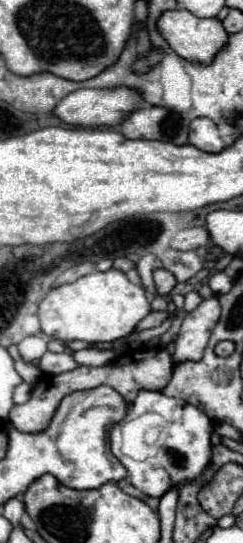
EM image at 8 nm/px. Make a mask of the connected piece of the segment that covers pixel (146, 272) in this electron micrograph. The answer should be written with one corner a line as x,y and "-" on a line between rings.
146,254
146,256
142,256
142,258
138,260
136,270
138,270
138,274
140,274
140,280
142,280
142,286
146,288
146,292
156,294
156,288
154,288
154,282
152,282
152,270
154,270
152,264
154,264
154,262
152,262
152,256

